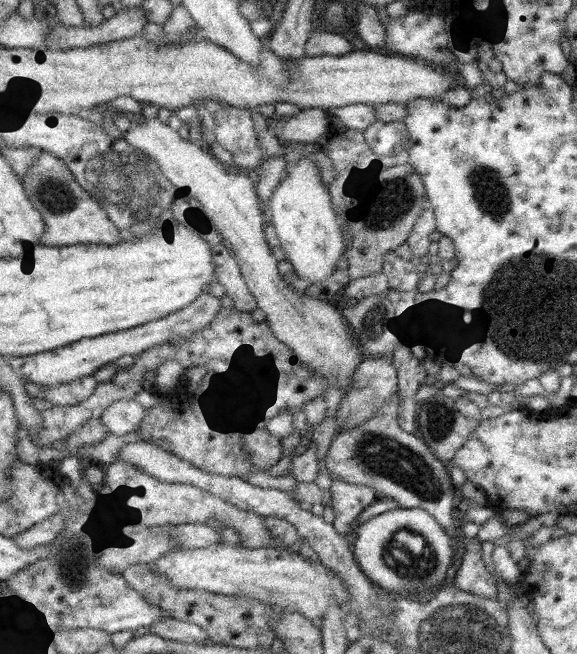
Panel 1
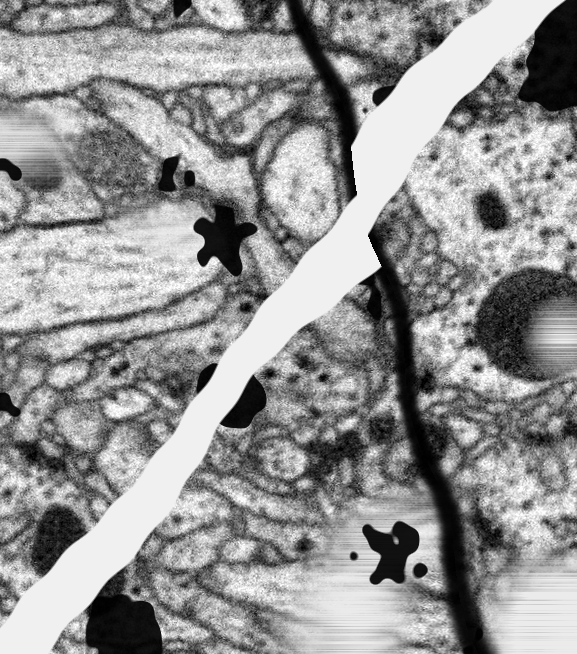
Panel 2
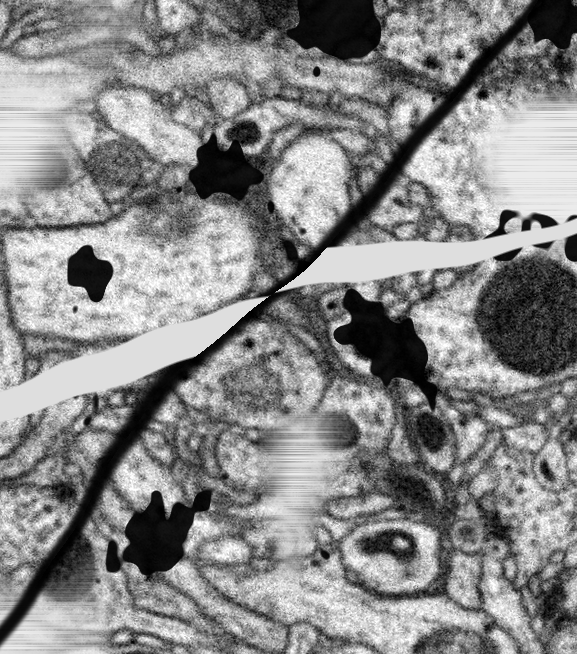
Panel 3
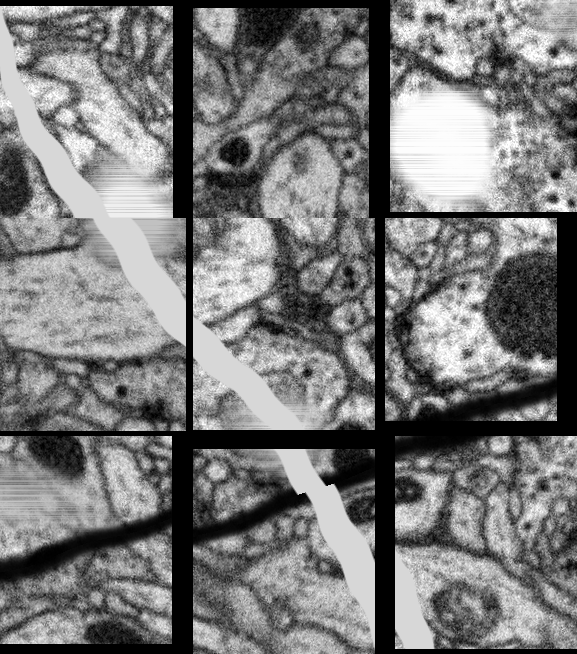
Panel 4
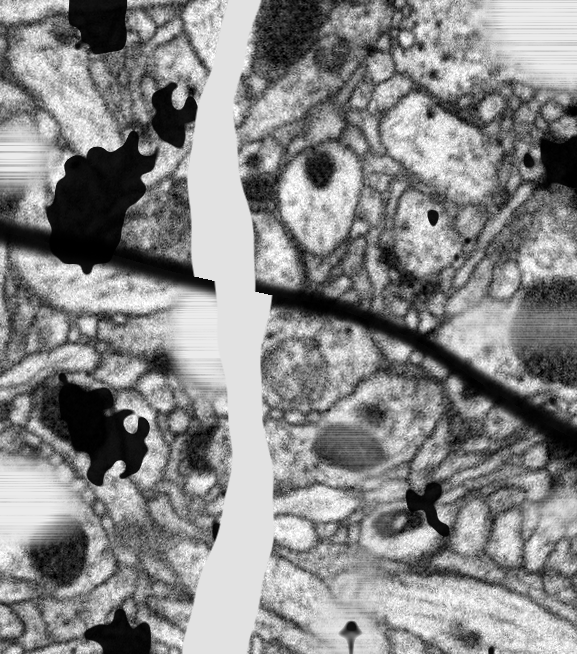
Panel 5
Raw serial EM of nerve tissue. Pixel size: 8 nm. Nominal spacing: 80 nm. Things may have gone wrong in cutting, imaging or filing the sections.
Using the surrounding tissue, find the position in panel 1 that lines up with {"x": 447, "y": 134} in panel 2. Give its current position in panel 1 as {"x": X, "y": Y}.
{"x": 445, "y": 112}

